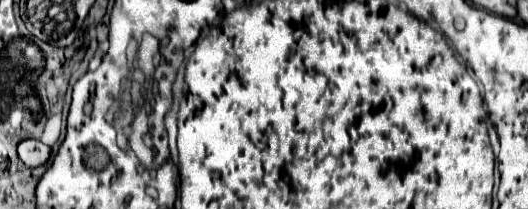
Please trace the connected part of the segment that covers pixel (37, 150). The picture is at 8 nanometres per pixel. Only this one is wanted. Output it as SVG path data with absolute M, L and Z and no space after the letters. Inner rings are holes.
M24 139L18 145L18 157L24 161L24 165L28 167L38 167L44 165L48 161L50 155L50 147L46 147L42 141L36 139Z

